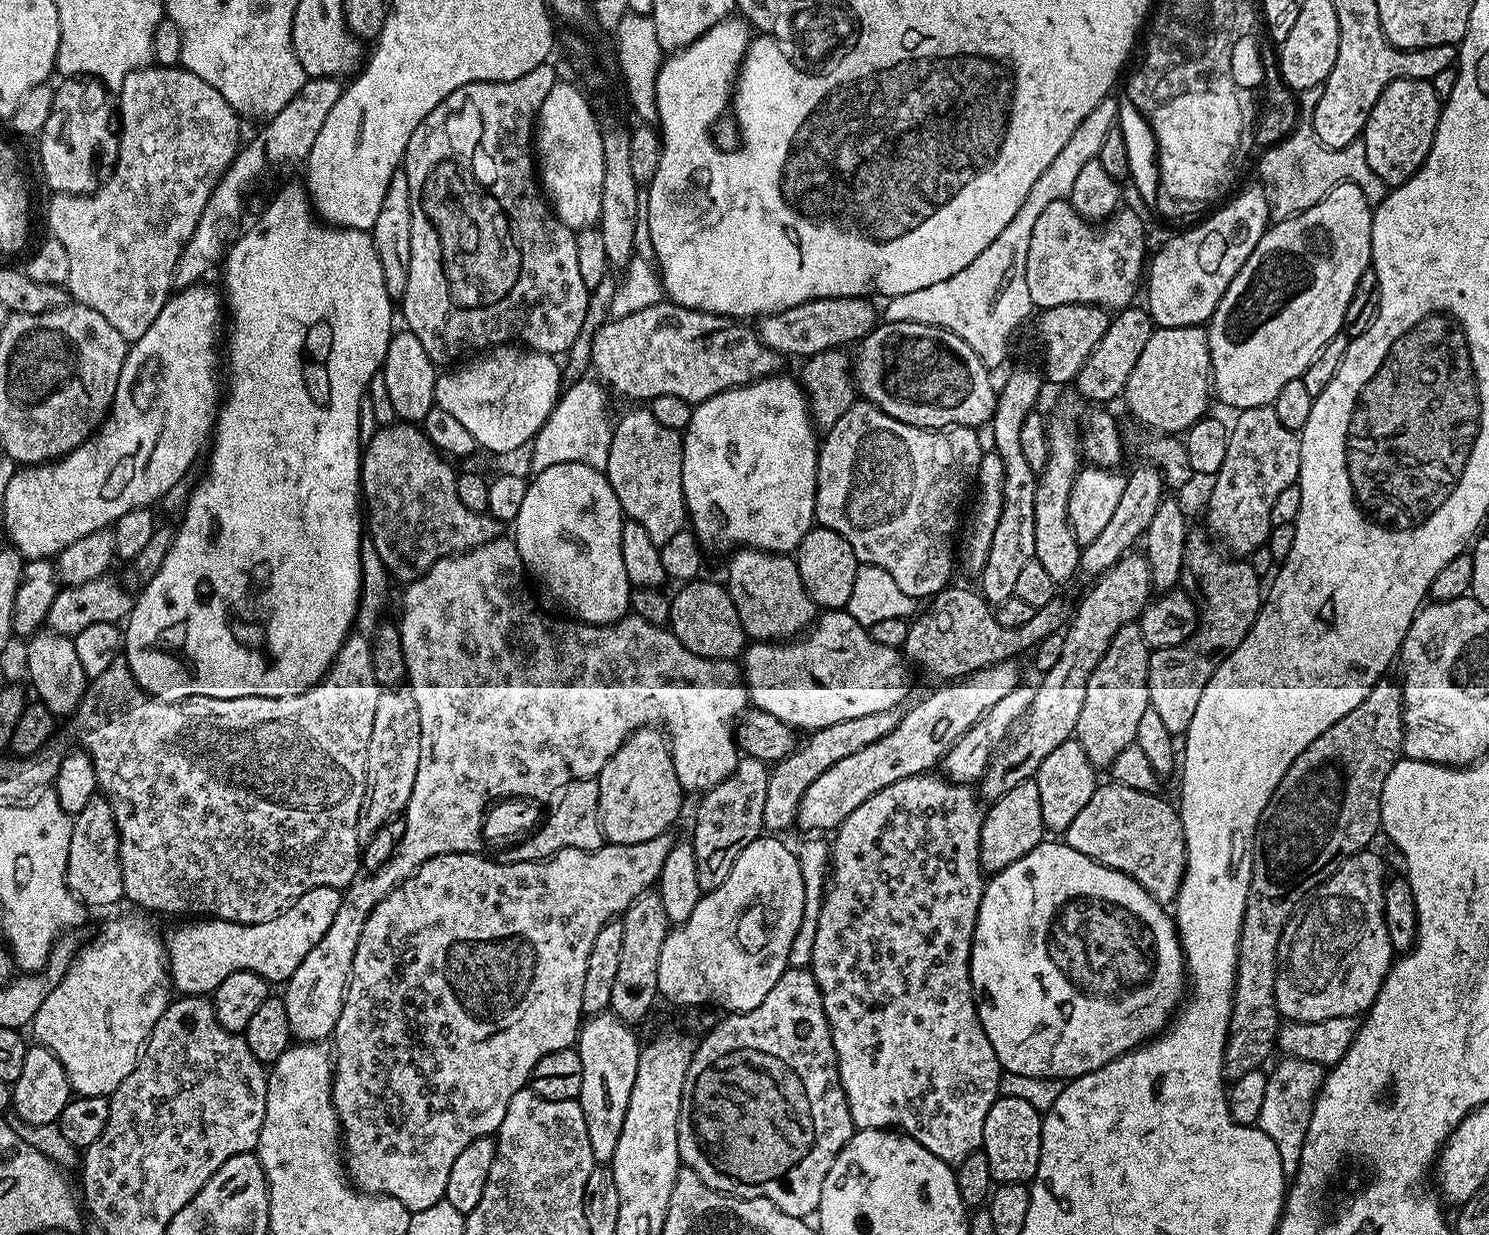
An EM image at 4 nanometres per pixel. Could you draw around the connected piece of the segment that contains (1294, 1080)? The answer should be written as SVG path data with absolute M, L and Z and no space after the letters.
M1293 1056L1281 1061L1276 1069L1268 1072L1266 1095L1262 1102L1262 1114L1258 1126L1272 1139L1274 1146L1278 1146L1278 1154L1284 1165L1294 1170L1300 1164L1302 1146L1310 1126L1312 1105L1316 1103L1316 1097L1320 1095L1326 1068L1323 1064L1306 1062L1302 1058Z

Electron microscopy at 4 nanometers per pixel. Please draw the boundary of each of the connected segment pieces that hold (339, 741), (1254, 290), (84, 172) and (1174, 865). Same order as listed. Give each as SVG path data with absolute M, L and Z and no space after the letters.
M352 634L352 635L349 635L349 637L348 637L348 639L347 639L347 640L345 640L345 641L344 641L344 644L343 644L343 646L341 646L341 647L340 647L340 649L339 649L339 650L338 650L338 654L337 654L337 655L336 655L336 656L335 656L335 658L334 658L334 659L332 659L332 667L331 667L331 668L329 668L329 669L328 669L328 673L326 673L326 674L325 674L325 676L324 676L324 678L323 678L323 680L321 680L321 681L320 681L320 683L318 683L318 684L316 684L316 685L315 685L315 686L313 686L313 688L308 688L308 689L307 689L307 690L306 690L306 691L304 691L304 692L299 692L299 693L298 693L298 694L294 694L294 695L293 695L293 696L283 696L283 697L282 697L282 698L266 698L266 697L265 697L265 696L243 696L243 697L242 697L242 698L230 698L230 699L229 699L229 700L223 700L223 699L222 699L222 698L210 698L210 697L209 697L209 696L188 696L188 697L187 697L187 698L186 698L186 699L185 699L185 700L159 700L159 698L158 698L158 697L157 697L157 696L152 696L152 695L150 695L150 693L148 693L148 692L146 692L146 691L144 691L144 689L143 689L143 688L140 688L140 687L139 687L139 686L138 686L138 682L137 682L137 681L136 681L136 679L135 679L135 678L134 678L134 674L133 674L133 673L132 673L132 671L130 671L130 670L129 670L129 668L128 668L128 662L127 662L127 660L125 660L125 659L123 659L123 658L115 658L115 659L114 659L114 660L112 660L112 661L111 661L111 662L110 662L110 664L109 664L109 666L108 666L108 667L107 667L107 668L106 668L106 670L103 670L103 671L102 671L102 674L99 674L99 675L98 675L98 677L94 677L94 678L92 678L92 679L91 679L91 680L90 680L90 683L89 683L89 684L88 684L88 685L87 685L87 687L85 687L85 689L84 689L84 696L83 696L83 698L81 698L81 700L80 700L80 707L79 707L79 708L77 708L77 709L76 709L76 711L75 711L75 713L74 713L74 719L76 719L76 736L77 736L77 738L78 738L78 739L80 739L80 744L79 744L79 747L80 747L80 748L81 748L81 749L83 749L83 751L85 751L85 752L87 752L87 754L88 754L88 756L89 756L89 758L90 758L90 759L91 759L91 760L92 760L92 765L93 765L93 766L94 766L94 770L95 770L95 771L96 771L96 782L97 782L97 785L98 785L98 788L99 788L99 791L100 791L100 792L101 792L101 793L102 793L102 795L103 795L103 796L104 796L104 797L106 797L106 798L107 798L107 800L108 800L108 801L109 801L109 802L110 802L110 806L111 806L111 807L112 807L112 813L113 813L113 814L114 814L114 818L115 818L115 819L116 819L116 825L117 825L117 826L118 826L118 830L119 830L119 831L120 831L120 869L121 869L121 870L122 870L122 880L123 880L123 882L124 882L124 894L125 894L125 897L127 897L127 899L128 899L128 900L129 900L129 901L130 901L130 900L131 900L131 899L132 899L132 900L133 900L133 902L134 902L134 903L136 903L136 904L137 904L137 906L138 906L138 907L140 907L140 908L149 908L149 910L150 910L150 911L152 911L152 912L200 912L200 913L196 913L196 914L203 914L203 915L204 915L204 916L205 916L205 917L208 917L208 918L215 918L215 919L218 919L218 920L229 920L229 921L230 921L230 922L238 922L238 923L239 923L239 924L257 924L257 923L258 923L258 922L266 922L266 921L267 921L267 920L269 920L269 919L270 919L270 918L274 918L274 917L275 917L275 916L276 916L276 915L277 915L277 914L279 914L279 913L280 913L280 912L282 912L282 911L284 911L284 909L285 909L285 908L289 908L289 907L290 907L290 905L291 905L291 904L293 904L293 903L294 903L294 901L296 901L296 900L300 900L300 899L301 899L301 898L302 898L302 894L306 894L306 890L314 890L314 889L315 889L315 888L317 888L317 887L318 887L318 886L330 886L330 887L331 887L331 888L339 888L339 889L341 889L341 890L343 890L343 889L345 889L345 888L347 888L347 887L348 887L348 885L349 885L349 884L351 884L351 883L353 883L353 881L355 881L355 880L356 880L356 879L357 879L357 876L358 876L358 873L356 873L356 871L358 871L358 870L359 870L359 871L361 871L361 868L362 868L362 845L361 845L361 843L360 843L360 839L359 839L359 838L358 838L358 818L359 818L359 817L360 817L360 809L361 809L361 808L363 808L363 807L364 807L364 783L365 783L365 782L366 782L366 762L367 762L367 761L368 761L368 751L369 751L369 750L370 750L370 734L371 734L371 733L372 733L372 731L374 731L374 710L375 710L375 708L377 708L377 707L378 707L378 698L379 698L379 697L380 697L380 694L381 694L381 691L382 691L382 688L381 688L381 685L379 685L379 684L377 684L377 683L376 683L376 679L375 679L375 678L374 678L374 666L373 666L373 665L372 665L372 645L371 645L371 643L370 643L370 640L369 640L369 639L368 639L368 638L366 638L366 637L362 637L362 636L360 636L360 635L359 635L359 634Z
M1347 180L1334 186L1334 190L1330 190L1330 194L1326 194L1326 198L1322 198L1322 202L1307 205L1303 210L1297 211L1300 212L1297 216L1292 216L1289 220L1280 220L1277 224L1276 221L1269 223L1267 230L1262 234L1262 238L1258 238L1258 246L1254 246L1254 254L1250 254L1250 258L1246 258L1246 266L1242 266L1242 270L1238 270L1238 274L1234 274L1234 282L1230 282L1226 294L1222 294L1222 302L1218 302L1210 321L1213 393L1270 392L1270 394L1277 394L1287 384L1301 379L1304 371L1310 367L1316 356L1336 334L1342 331L1346 308L1351 299L1354 298L1355 288L1358 286L1359 280L1369 271L1372 262L1373 211L1373 205L1366 198L1366 194L1362 194L1362 190L1353 181Z
M64 78L54 88L54 102L46 126L38 134L40 168L53 193L90 196L116 168L120 153L118 112L109 89L95 78Z
M1115 782L1101 783L1094 790L1090 802L1082 806L1082 811L1074 817L1074 822L1062 833L1063 843L1068 844L1078 854L1086 854L1099 864L1118 870L1138 882L1159 904L1168 906L1176 899L1180 884L1184 880L1184 867L1188 857L1188 847L1184 845L1184 824L1175 803L1167 804L1156 792L1130 790Z

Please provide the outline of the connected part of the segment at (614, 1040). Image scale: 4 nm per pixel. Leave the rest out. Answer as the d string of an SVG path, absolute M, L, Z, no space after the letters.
M606 1011L599 1016L587 1017L578 1037L578 1051L582 1058L582 1090L578 1099L590 1134L590 1150L600 1166L612 1163L622 1134L626 1107L629 1106L630 1091L637 1078L642 1046L633 1032L629 1025L622 1023L611 1011Z

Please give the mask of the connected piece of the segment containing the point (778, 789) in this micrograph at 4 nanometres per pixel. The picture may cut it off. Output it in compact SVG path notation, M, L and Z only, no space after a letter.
M895 711L866 714L866 718L850 718L846 722L838 722L834 726L815 729L808 741L801 743L788 756L775 761L771 765L766 786L766 814L764 826L769 833L780 834L783 828L796 824L796 815L802 794L806 794L810 784L830 766L842 762L850 754L878 742L890 730L896 728L898 716Z

